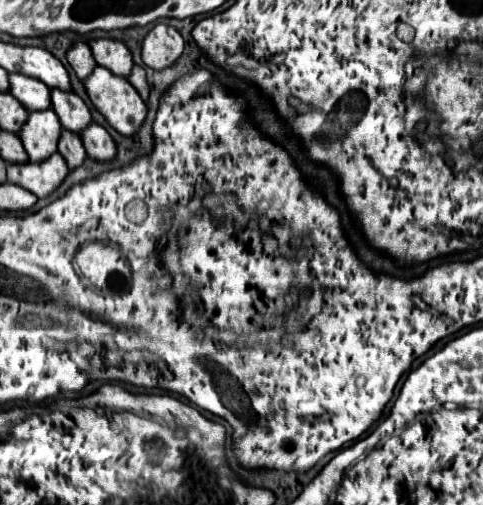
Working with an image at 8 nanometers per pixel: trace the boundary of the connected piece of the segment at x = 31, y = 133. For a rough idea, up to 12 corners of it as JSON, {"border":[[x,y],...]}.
{"border":[[31,112],[19,136],[29,160],[57,152],[61,122]]}

